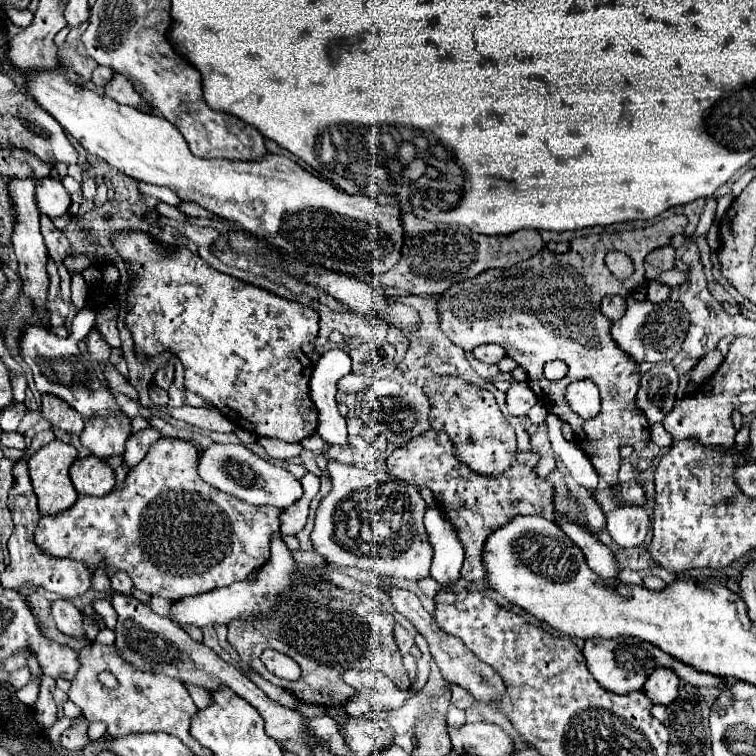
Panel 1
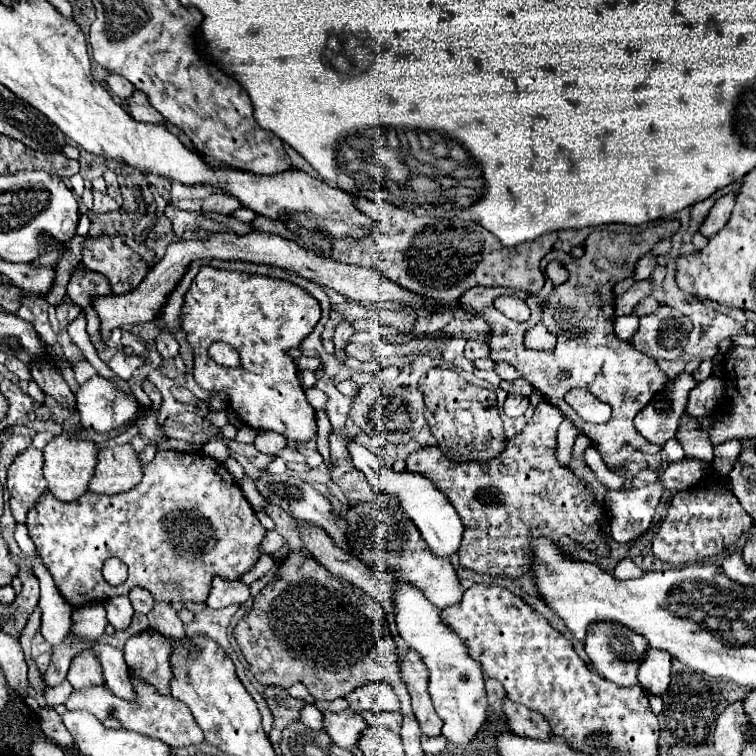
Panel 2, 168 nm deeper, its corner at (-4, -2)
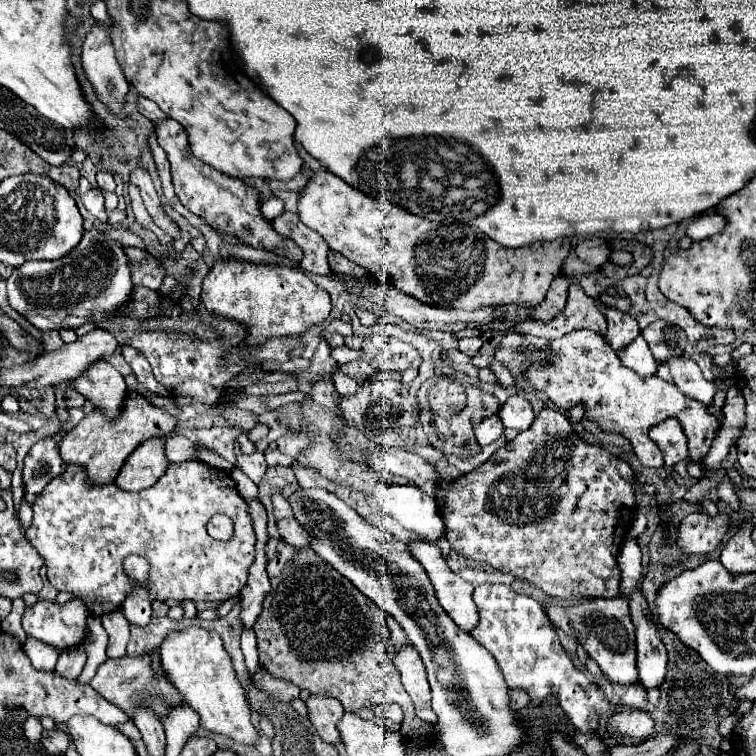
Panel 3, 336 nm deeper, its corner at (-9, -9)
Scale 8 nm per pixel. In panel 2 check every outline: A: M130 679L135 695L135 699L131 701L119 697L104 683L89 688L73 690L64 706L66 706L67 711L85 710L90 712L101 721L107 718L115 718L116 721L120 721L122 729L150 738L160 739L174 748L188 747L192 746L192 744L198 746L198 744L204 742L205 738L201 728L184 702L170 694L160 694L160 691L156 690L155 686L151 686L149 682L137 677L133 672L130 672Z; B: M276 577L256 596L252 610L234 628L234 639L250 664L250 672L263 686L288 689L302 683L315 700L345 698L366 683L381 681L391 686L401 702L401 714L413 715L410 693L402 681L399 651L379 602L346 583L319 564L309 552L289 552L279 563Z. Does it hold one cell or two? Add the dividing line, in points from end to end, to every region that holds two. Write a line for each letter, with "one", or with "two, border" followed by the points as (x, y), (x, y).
A: one
B: one

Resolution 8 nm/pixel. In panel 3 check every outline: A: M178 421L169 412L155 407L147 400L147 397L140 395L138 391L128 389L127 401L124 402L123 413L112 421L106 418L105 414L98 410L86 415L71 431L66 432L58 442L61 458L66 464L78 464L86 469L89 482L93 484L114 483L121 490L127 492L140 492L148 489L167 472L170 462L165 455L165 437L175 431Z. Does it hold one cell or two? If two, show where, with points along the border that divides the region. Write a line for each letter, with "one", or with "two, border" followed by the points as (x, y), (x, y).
A: two, border (164, 438), (152, 437), (142, 442), (124, 460), (114, 481)

